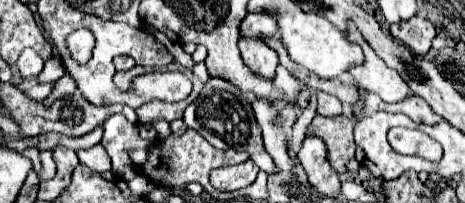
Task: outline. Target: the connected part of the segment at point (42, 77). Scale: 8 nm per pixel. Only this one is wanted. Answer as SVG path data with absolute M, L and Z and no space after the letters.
M51 57L49 61L45 61L43 71L37 75L39 83L55 83L65 75L65 67L61 65L59 57Z

